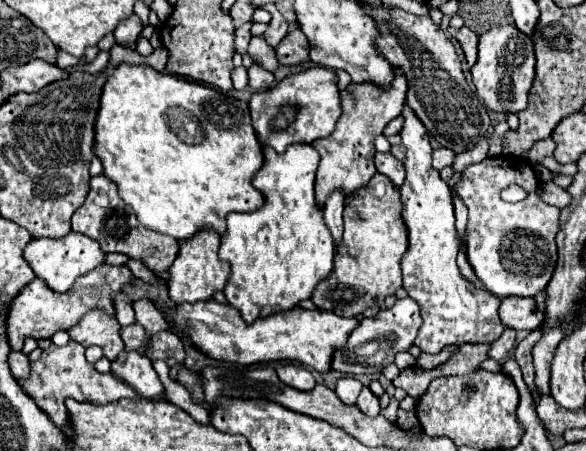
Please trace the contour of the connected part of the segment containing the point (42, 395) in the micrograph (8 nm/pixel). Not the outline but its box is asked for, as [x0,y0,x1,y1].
[18,342,140,428]

